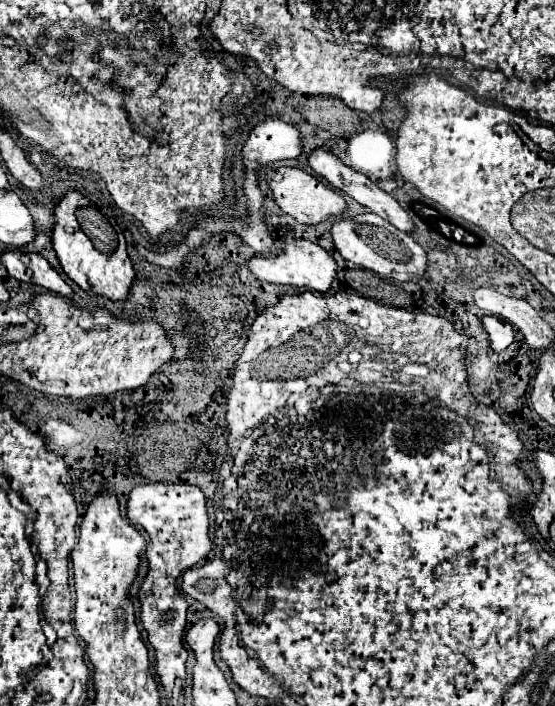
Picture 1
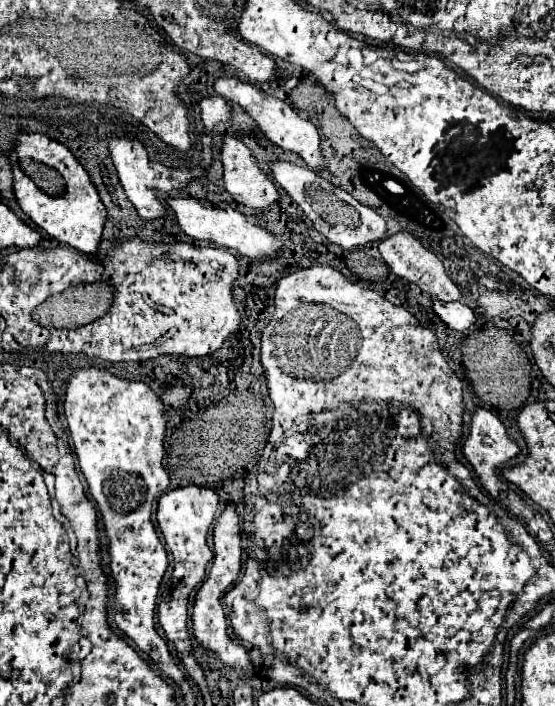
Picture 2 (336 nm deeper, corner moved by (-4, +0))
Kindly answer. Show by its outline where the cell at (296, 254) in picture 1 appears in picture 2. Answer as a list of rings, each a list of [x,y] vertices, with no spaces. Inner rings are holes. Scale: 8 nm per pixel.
[[[167,198],[167,204],[175,212],[175,218],[177,218],[179,228],[187,236],[191,236],[195,240],[207,240],[213,246],[235,250],[241,256],[247,256],[247,258],[253,258],[253,260],[277,258],[279,256],[279,250],[283,248],[283,242],[279,238],[275,238],[271,232],[263,230],[261,226],[255,226],[255,224],[247,222],[237,210],[233,210],[227,204],[213,206],[213,204],[207,201],[199,204],[193,198]]]

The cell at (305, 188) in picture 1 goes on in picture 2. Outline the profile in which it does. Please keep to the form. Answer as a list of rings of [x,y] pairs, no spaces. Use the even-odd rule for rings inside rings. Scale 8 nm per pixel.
[[[233,136],[223,138],[221,162],[223,162],[225,190],[237,204],[263,208],[279,198],[275,184],[257,166],[249,148],[241,140]]]

